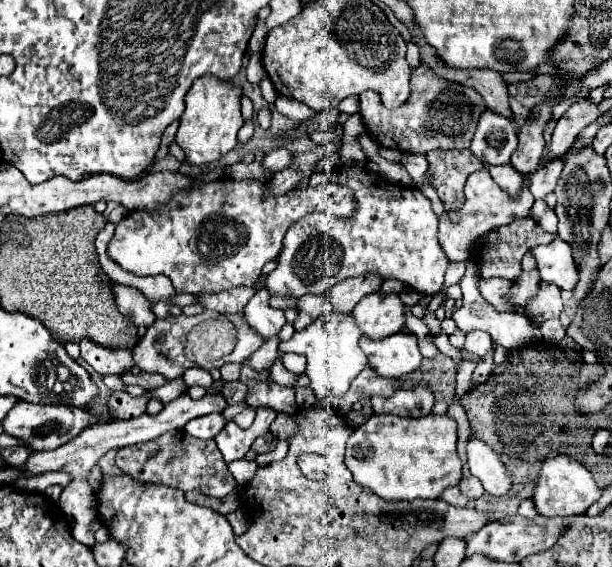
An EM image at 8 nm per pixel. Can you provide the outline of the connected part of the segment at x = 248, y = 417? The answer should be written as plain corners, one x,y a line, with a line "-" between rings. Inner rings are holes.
246,408
246,410
242,410
236,418
234,418
234,422
240,426
240,428
248,428
248,426
252,426
252,422
254,422
254,414
256,414
256,408

